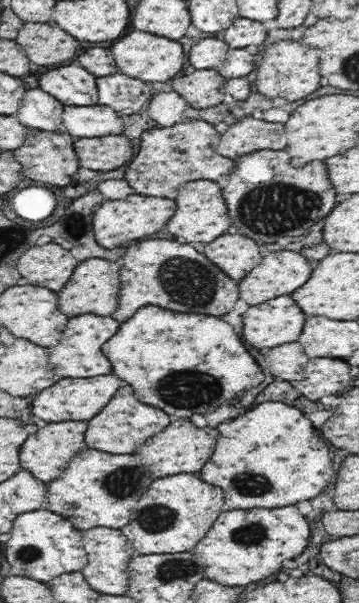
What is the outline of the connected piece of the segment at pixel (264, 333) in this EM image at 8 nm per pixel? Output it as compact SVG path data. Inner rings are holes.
M278 295L267 303L249 306L243 315L243 337L247 346L271 349L284 343L297 342L303 331L305 313L291 295Z

